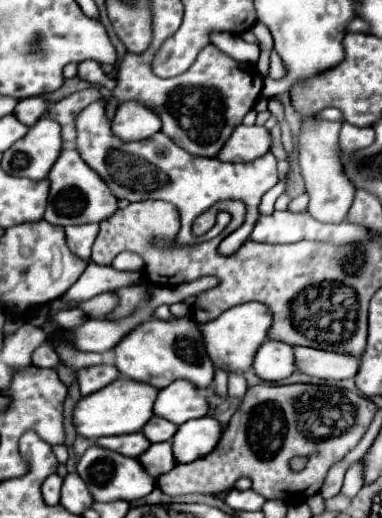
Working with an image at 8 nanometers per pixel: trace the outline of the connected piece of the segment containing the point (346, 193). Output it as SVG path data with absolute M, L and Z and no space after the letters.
M305 117L301 121L299 163L301 163L301 175L305 179L305 191L309 195L309 215L323 223L345 221L355 195L355 187L345 177L343 165L339 161L341 153L337 137L341 126L341 122L315 121L315 117Z

